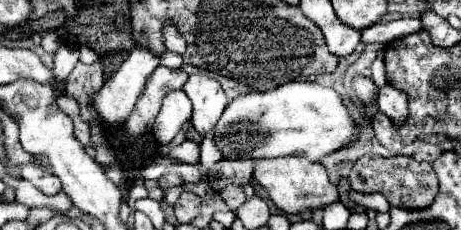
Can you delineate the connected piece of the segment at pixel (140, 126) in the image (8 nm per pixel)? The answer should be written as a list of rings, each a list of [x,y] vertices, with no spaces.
[[[156,67],[154,73],[148,77],[146,87],[138,99],[134,117],[128,119],[124,125],[124,133],[128,137],[138,137],[152,129],[156,111],[162,105],[162,99],[176,89],[182,89],[188,79],[188,73],[184,69],[170,69],[170,67]]]

